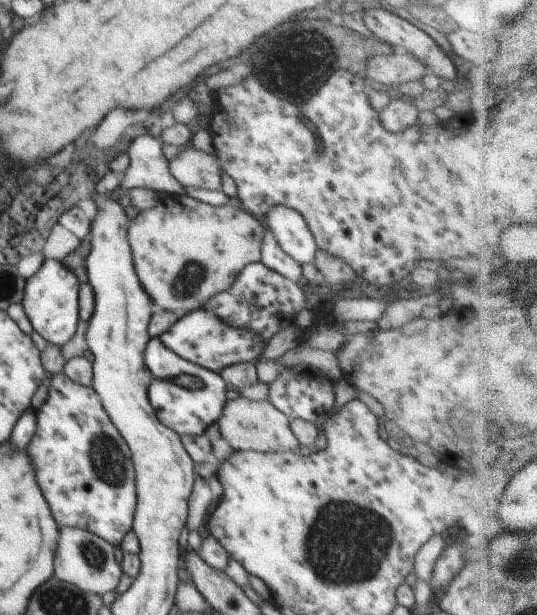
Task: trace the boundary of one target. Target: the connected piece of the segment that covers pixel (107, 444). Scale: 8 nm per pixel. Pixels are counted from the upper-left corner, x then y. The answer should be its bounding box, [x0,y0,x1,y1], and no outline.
[26,372,137,547]

